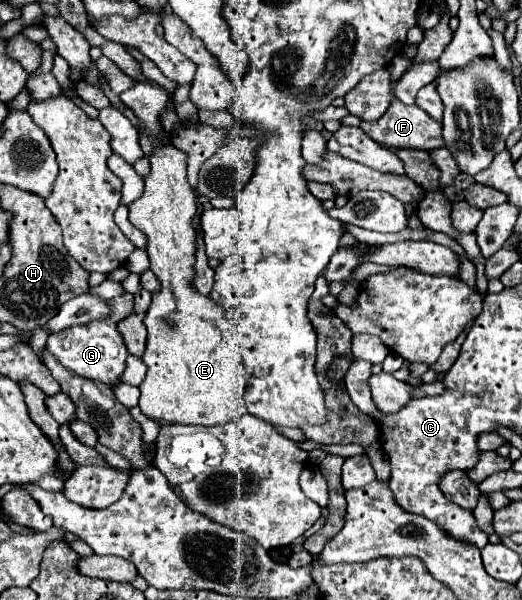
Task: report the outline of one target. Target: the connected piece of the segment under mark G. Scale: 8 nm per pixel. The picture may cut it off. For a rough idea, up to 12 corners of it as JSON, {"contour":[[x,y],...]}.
{"contour":[[133,294],[109,300],[113,320],[55,332],[47,348],[71,372],[115,384],[127,348],[117,322]]}

